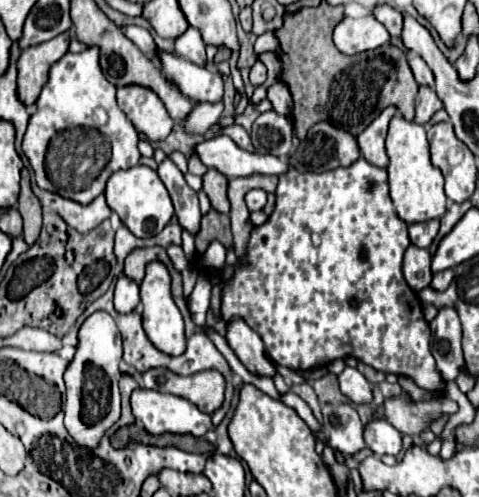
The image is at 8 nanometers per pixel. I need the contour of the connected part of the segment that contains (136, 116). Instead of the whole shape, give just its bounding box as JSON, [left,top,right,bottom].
[118,87,174,141]

